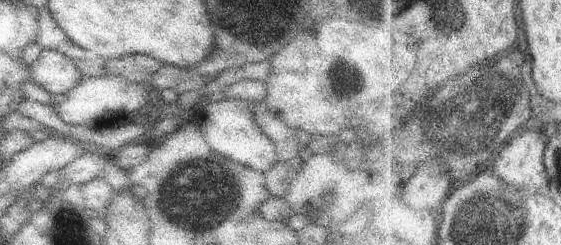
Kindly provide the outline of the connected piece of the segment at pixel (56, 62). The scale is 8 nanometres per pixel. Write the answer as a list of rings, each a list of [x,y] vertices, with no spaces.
[[[42,50],[30,65],[31,81],[55,95],[67,94],[82,82],[83,76],[73,60],[56,50]]]

